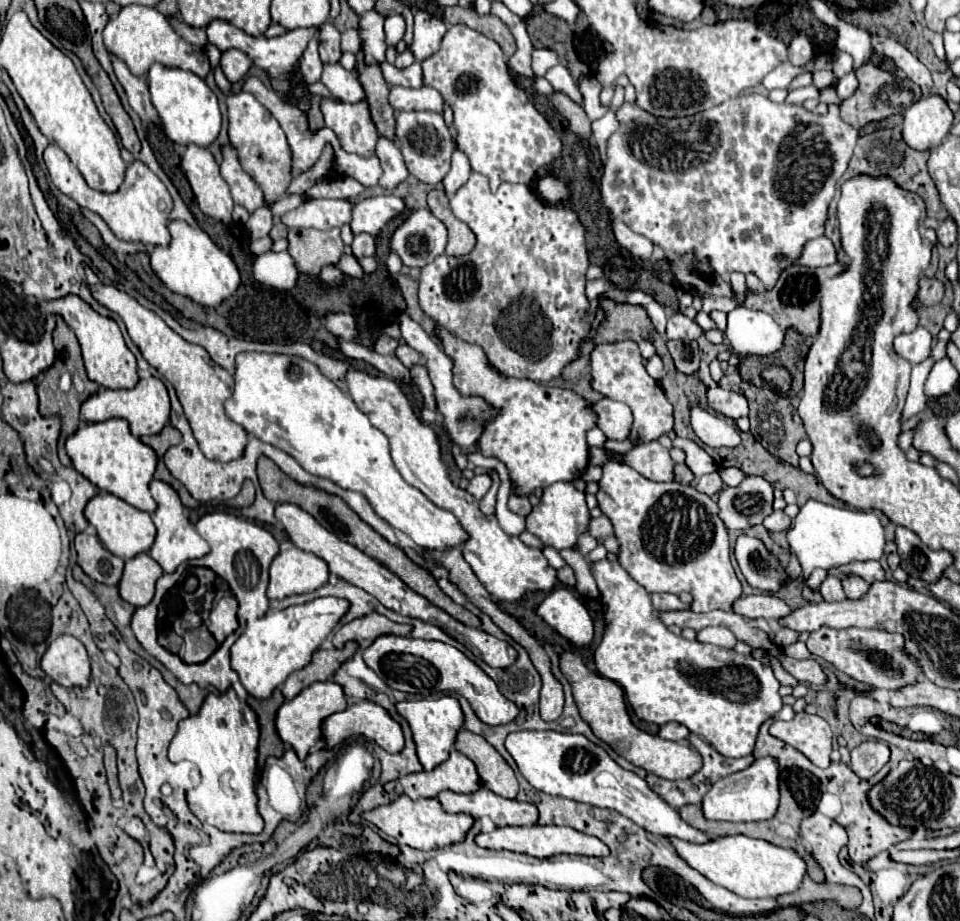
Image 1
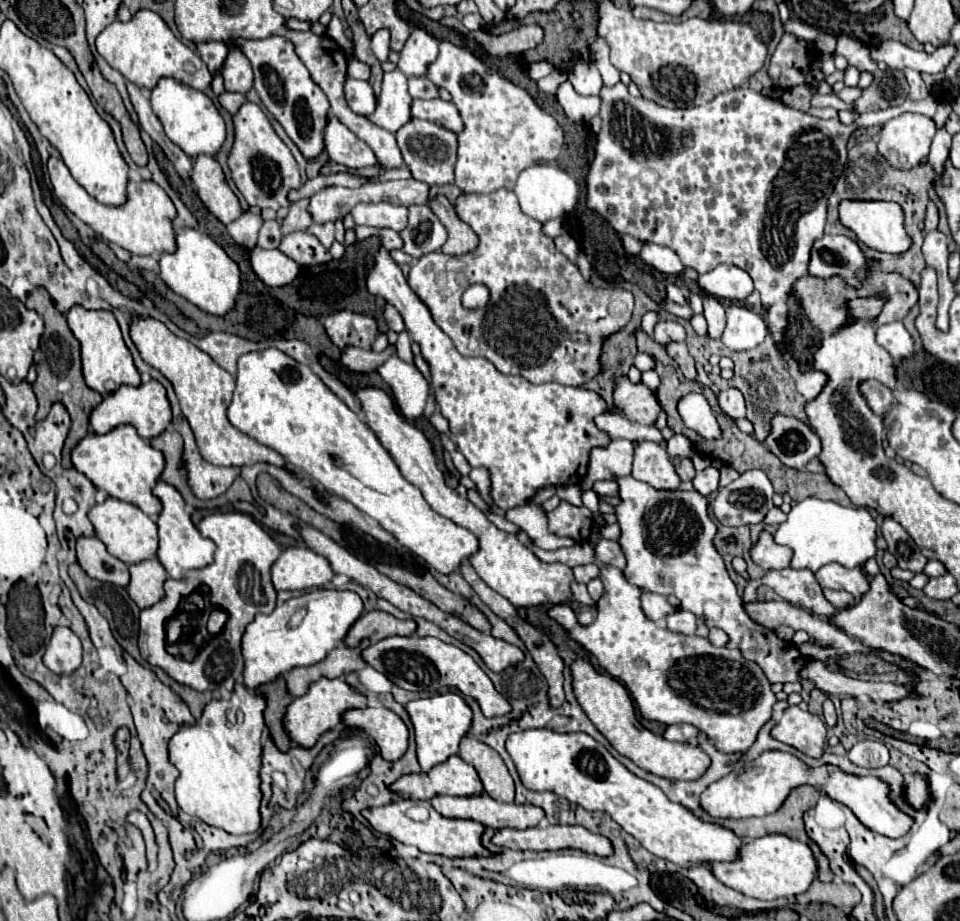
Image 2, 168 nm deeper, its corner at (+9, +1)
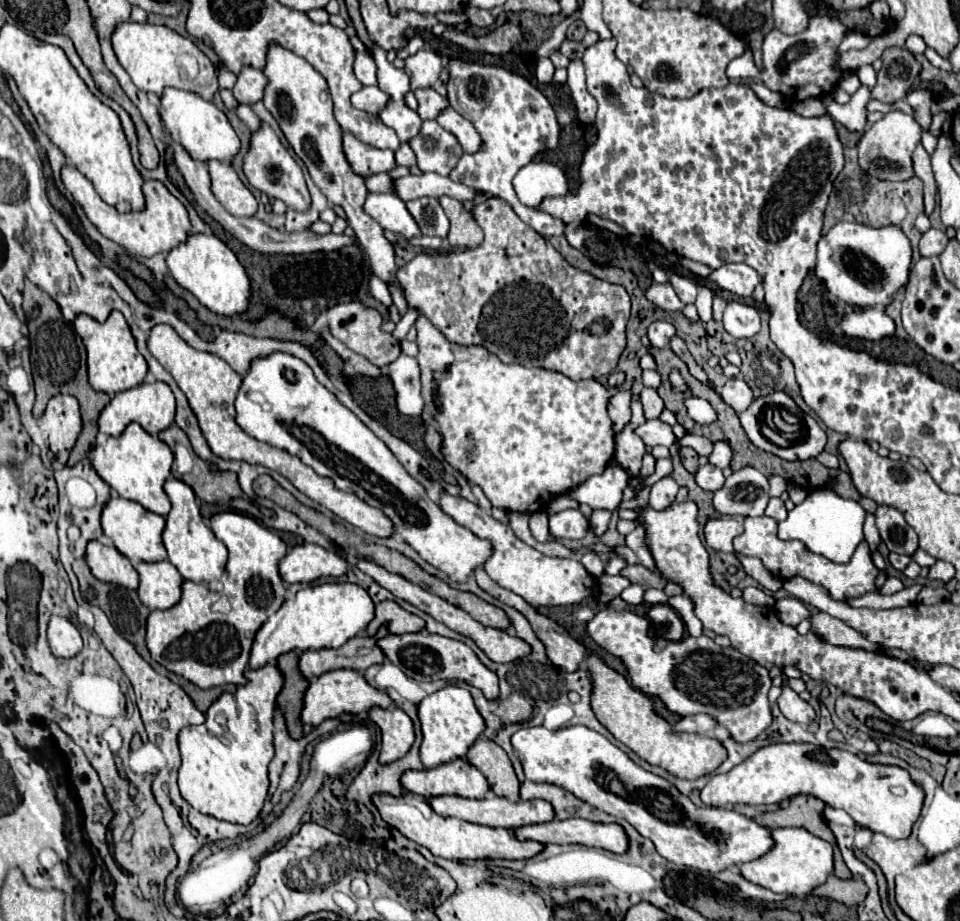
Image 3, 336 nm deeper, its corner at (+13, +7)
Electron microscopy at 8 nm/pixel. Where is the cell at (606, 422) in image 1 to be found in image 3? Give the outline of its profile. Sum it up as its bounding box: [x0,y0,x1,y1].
[634,419,676,447]

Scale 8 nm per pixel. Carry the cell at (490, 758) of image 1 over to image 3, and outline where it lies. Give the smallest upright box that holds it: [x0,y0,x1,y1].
[466,737,518,801]

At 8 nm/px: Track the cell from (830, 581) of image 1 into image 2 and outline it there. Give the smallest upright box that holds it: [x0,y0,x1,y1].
[824,589,856,609]

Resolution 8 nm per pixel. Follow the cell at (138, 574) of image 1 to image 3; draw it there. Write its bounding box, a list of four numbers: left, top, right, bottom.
[136,561,182,609]

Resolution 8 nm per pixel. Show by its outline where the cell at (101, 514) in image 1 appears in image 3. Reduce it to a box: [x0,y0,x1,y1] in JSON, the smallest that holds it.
[102,495,166,563]

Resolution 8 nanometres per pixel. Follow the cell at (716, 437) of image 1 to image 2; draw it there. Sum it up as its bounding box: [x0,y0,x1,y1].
[678,393,720,439]

